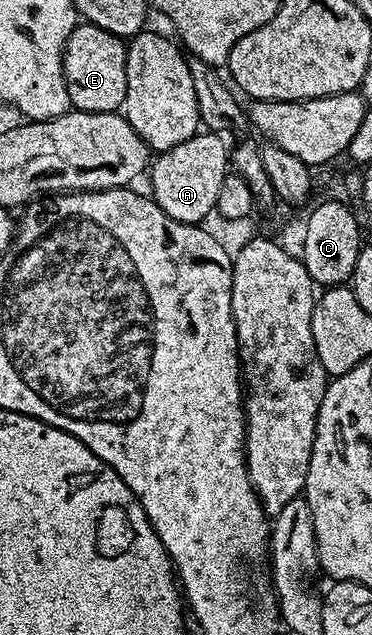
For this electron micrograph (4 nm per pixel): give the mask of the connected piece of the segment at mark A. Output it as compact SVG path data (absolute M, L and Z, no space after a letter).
M197 132L191 137L190 142L182 142L173 150L164 150L158 155L159 158L150 163L149 175L151 174L150 197L162 210L173 220L178 222L202 223L203 217L209 215L215 208L215 197L221 192L221 180L225 176L225 150L223 154L224 139L215 132Z

